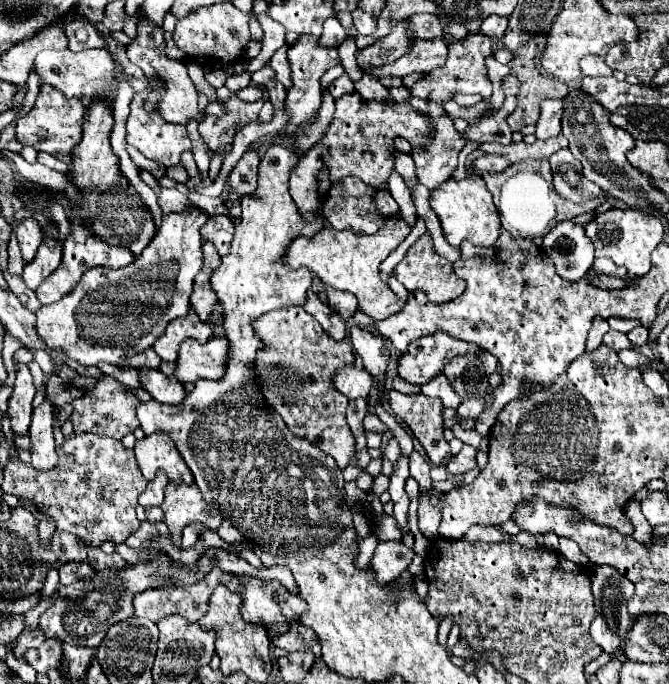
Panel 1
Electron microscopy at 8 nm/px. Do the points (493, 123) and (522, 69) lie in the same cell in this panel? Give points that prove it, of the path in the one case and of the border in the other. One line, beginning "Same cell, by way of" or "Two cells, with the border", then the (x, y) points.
Two cells, with the border (512, 74), (520, 83), (515, 110), (506, 118), (506, 122), (509, 124), (512, 132)

